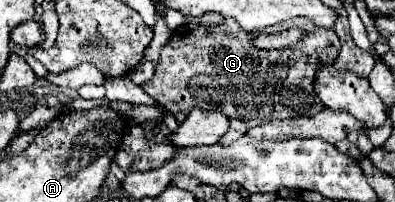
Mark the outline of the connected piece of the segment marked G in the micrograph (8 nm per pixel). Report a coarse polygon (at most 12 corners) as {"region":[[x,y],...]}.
{"region":[[233,18],[183,24],[143,90],[249,128],[317,114],[333,30],[259,50]]}

